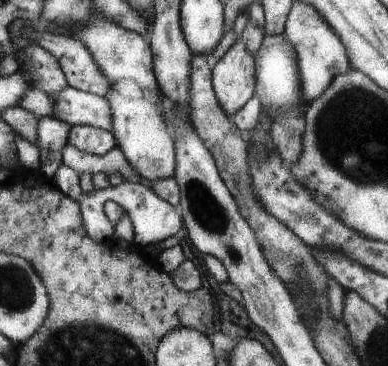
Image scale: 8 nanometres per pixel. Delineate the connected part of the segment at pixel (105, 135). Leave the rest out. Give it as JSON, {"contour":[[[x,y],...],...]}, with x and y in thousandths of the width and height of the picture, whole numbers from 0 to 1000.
{"contour":[[[188,344],[173,383],[188,393],[183,410],[198,410],[204,421],[240,421],[265,426],[291,399],[302,399],[302,377],[286,361],[235,350],[235,344]]]}

